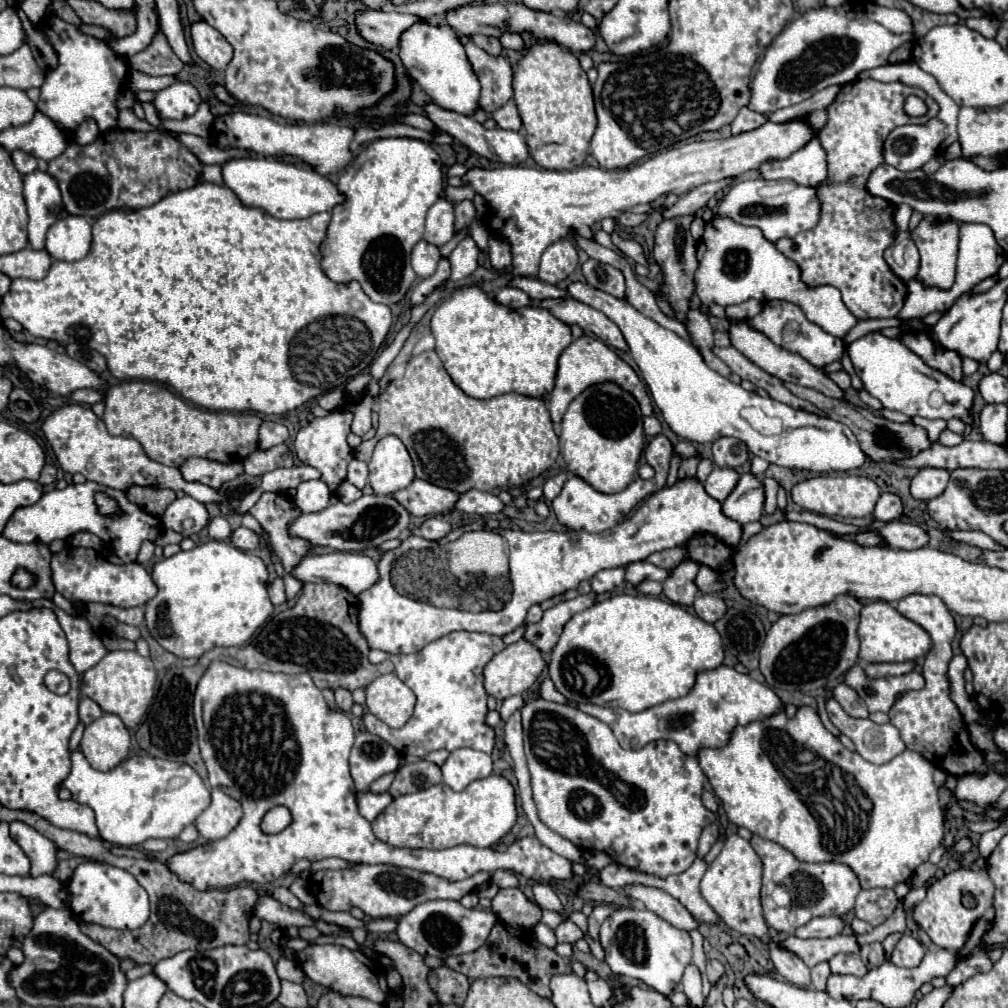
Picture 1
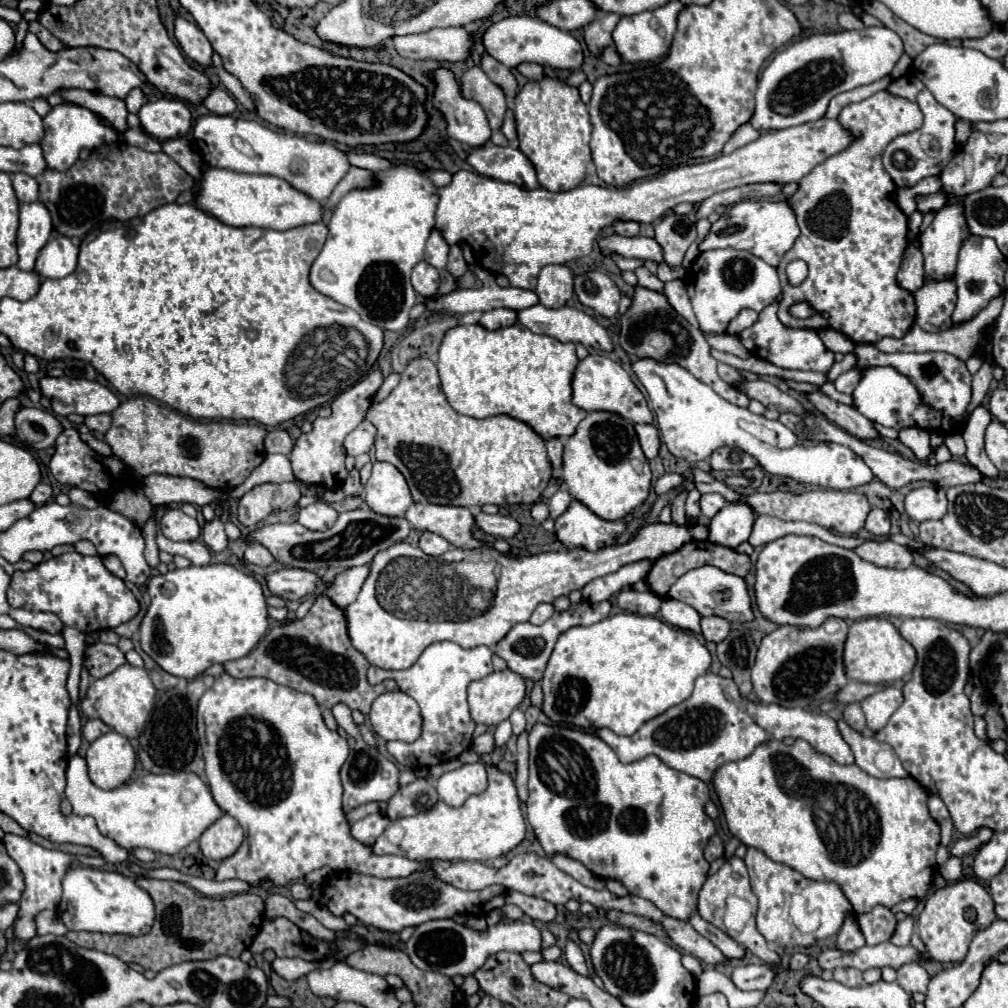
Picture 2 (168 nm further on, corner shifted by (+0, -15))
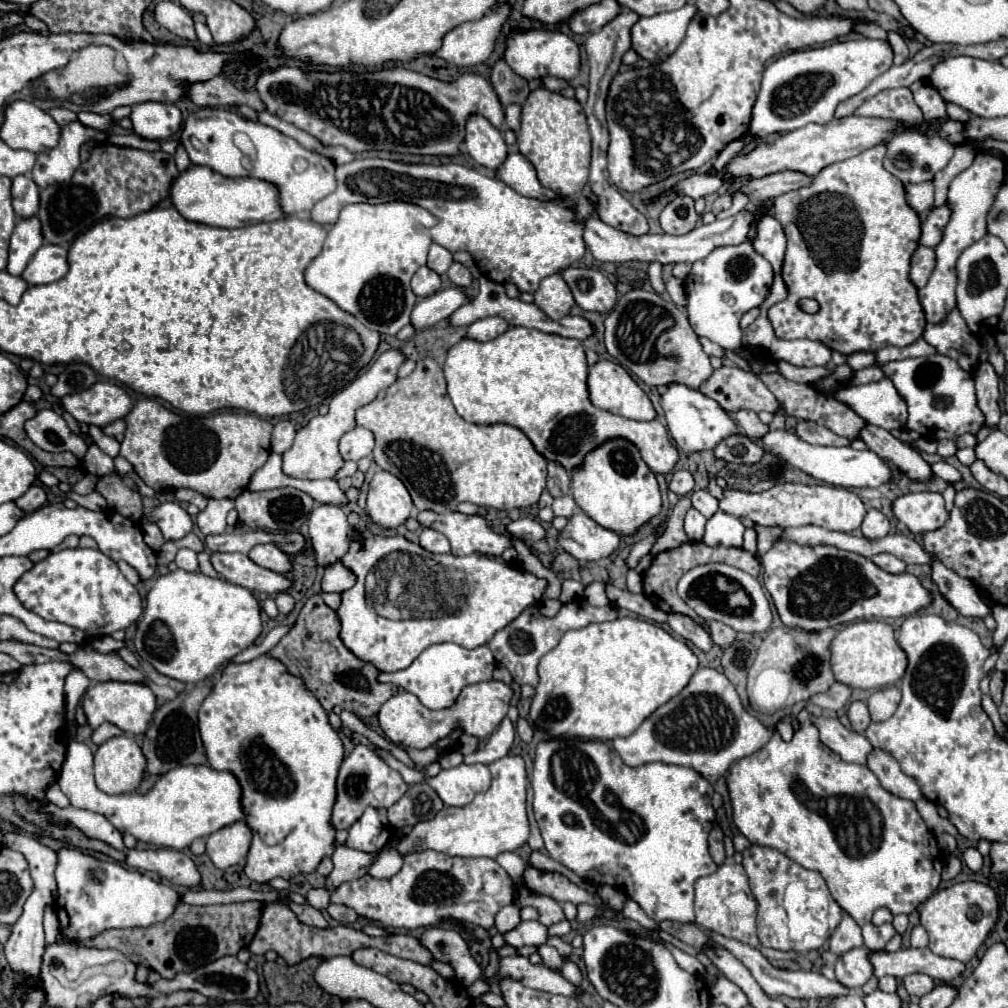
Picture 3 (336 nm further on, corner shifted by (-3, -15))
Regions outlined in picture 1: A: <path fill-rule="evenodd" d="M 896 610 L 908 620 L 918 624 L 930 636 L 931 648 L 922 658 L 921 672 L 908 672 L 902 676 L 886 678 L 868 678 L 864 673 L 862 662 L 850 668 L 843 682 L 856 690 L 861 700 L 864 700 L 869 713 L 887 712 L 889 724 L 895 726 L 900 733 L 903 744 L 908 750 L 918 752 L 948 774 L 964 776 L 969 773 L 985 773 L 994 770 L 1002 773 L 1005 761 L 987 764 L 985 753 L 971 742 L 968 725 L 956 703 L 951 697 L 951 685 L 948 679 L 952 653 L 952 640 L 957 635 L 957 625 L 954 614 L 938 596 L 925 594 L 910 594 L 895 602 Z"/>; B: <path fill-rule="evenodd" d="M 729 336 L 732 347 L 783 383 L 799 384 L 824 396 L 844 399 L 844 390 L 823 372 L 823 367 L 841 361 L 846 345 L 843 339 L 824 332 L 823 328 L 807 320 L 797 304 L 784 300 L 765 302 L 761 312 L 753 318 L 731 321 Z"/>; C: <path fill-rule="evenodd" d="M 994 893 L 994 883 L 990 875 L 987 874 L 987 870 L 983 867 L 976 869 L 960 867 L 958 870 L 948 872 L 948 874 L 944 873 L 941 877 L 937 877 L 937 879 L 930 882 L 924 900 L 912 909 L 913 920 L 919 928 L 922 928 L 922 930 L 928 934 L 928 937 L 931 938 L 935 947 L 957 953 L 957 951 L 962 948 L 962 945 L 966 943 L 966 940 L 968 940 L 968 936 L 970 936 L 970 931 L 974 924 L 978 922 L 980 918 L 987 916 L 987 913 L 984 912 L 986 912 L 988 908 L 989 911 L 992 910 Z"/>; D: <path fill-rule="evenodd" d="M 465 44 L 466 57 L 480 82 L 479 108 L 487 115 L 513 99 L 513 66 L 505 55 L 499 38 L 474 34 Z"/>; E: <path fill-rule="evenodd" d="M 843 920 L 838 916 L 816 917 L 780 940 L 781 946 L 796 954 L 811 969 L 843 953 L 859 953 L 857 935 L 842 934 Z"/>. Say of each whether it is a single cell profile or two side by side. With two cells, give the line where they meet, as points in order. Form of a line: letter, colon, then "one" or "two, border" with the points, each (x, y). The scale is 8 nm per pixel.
A: two, border (921, 672), (923, 686), (900, 692), (888, 712)
B: two, border (745, 322), (761, 331), (773, 343), (798, 353), (810, 363), (822, 369)
C: one
D: two, border (470, 41), (473, 41), (491, 55), (501, 55)
E: two, border (841, 933), (829, 937), (808, 937), (805, 939), (792, 934)

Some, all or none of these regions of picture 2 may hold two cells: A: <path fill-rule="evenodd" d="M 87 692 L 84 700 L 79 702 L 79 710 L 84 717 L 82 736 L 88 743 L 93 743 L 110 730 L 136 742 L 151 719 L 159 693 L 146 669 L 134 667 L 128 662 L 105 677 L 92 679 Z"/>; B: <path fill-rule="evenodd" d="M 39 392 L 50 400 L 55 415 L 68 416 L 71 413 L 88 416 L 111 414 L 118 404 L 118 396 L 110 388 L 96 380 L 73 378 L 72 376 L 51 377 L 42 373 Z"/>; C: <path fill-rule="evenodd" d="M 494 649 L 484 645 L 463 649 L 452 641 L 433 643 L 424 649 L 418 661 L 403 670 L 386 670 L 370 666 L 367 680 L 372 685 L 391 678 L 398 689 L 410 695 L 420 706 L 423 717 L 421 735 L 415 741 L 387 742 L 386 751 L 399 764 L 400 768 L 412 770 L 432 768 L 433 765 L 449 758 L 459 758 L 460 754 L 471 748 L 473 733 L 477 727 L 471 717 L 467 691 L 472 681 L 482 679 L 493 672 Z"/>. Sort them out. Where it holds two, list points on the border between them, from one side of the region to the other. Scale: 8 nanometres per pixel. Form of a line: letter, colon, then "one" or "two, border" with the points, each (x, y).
A: two, border (84, 719), (100, 718), (111, 729)
B: one
C: one

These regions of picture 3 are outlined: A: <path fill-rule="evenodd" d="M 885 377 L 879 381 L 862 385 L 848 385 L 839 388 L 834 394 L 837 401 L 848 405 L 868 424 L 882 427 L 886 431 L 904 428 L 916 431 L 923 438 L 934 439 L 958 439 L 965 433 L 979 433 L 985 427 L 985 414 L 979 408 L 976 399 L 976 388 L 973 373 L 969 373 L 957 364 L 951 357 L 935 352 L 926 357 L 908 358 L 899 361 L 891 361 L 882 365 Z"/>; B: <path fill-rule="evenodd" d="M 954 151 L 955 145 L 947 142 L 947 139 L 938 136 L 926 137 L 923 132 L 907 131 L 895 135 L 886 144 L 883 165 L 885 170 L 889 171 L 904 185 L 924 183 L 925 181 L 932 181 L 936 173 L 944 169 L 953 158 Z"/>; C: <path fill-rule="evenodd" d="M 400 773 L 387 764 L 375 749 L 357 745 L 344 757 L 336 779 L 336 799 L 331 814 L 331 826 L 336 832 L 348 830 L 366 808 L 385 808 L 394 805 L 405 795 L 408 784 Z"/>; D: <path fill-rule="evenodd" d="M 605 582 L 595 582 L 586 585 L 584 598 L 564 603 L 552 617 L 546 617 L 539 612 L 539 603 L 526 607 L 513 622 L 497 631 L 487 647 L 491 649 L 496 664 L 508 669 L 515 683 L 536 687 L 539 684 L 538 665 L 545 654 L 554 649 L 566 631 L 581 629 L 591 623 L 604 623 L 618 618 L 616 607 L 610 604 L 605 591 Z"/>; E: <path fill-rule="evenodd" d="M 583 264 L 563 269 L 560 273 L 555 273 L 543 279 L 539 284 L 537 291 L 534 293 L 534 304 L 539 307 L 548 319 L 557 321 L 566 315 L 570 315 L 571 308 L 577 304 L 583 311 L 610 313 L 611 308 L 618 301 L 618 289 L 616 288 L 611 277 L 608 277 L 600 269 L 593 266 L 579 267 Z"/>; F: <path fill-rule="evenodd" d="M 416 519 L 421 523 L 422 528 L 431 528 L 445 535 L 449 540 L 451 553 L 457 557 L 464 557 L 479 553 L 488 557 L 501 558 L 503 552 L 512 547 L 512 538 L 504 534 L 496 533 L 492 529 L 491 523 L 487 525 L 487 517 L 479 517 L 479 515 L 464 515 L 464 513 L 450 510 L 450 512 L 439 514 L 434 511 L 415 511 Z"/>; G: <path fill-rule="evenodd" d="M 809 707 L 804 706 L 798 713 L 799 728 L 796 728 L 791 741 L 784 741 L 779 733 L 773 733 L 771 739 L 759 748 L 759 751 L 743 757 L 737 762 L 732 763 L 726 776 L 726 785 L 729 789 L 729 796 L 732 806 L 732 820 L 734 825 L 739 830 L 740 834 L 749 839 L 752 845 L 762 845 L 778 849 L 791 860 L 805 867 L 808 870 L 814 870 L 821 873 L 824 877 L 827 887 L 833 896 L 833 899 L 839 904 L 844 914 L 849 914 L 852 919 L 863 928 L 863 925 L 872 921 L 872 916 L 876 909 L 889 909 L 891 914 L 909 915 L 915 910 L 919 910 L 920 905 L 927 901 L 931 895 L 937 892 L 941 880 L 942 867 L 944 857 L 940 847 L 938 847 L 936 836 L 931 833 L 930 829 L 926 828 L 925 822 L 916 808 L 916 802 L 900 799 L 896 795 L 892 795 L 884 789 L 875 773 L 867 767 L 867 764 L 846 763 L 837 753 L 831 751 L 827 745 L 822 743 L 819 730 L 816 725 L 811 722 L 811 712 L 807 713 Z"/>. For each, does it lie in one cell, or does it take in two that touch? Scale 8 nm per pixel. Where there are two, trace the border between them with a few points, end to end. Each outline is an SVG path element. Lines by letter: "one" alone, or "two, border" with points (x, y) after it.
A: two, border (886, 375), (906, 405), (906, 427)
B: one
C: one
D: two, border (583, 598), (594, 606), (609, 604)
E: two, border (560, 273), (568, 288), (575, 303)
F: one
G: one

